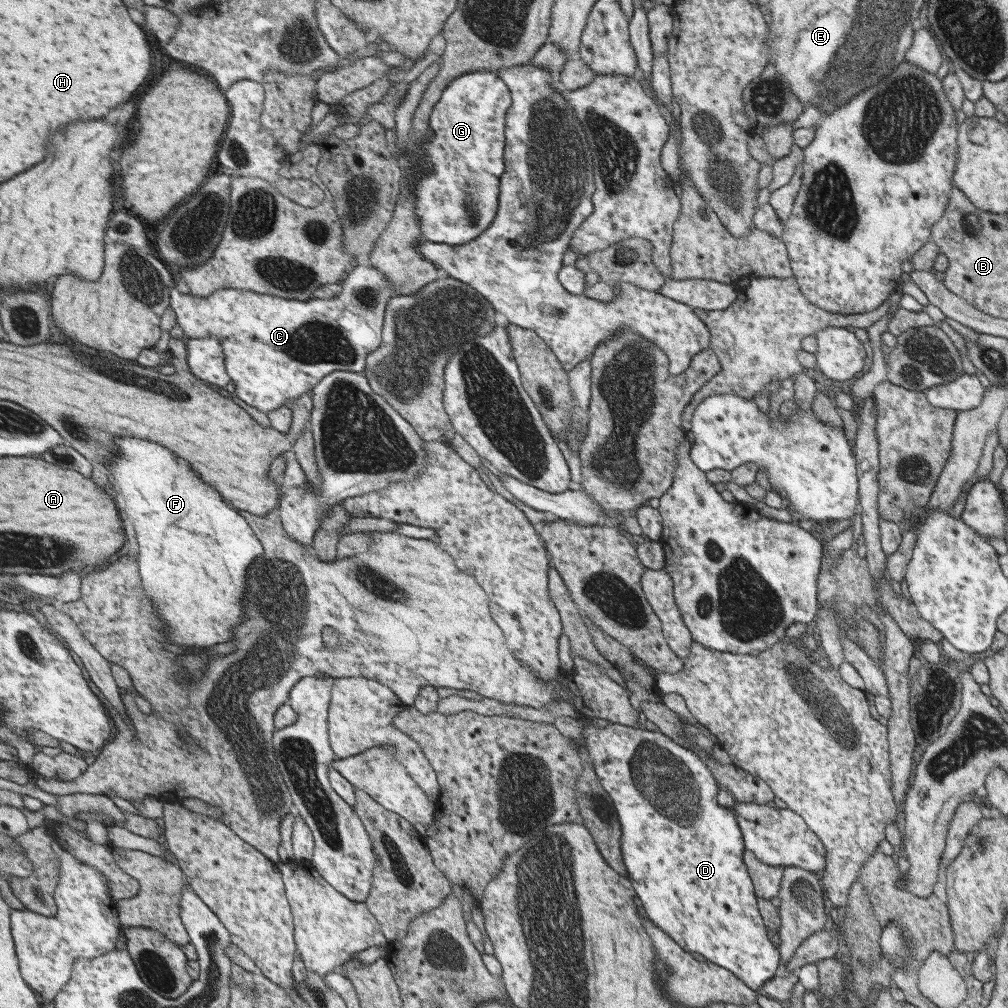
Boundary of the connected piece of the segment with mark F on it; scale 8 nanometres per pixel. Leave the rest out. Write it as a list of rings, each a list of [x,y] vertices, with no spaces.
[[[120,436],[119,438],[114,438],[118,444],[118,452],[114,456],[108,456],[106,458],[107,466],[107,475],[109,480],[116,482],[115,492],[121,494],[121,502],[125,504],[125,512],[130,521],[135,524],[135,533],[137,538],[139,538],[139,548],[137,556],[137,564],[140,568],[142,584],[145,584],[145,590],[147,594],[153,598],[155,606],[161,606],[157,608],[157,612],[161,614],[161,618],[165,620],[167,624],[167,630],[171,630],[171,640],[175,644],[183,644],[183,646],[197,646],[197,648],[205,648],[205,646],[215,646],[215,644],[221,644],[221,642],[229,642],[233,638],[233,628],[237,624],[241,624],[243,620],[243,596],[245,596],[245,586],[247,586],[247,570],[249,566],[253,566],[256,563],[259,557],[264,553],[264,543],[259,542],[259,537],[256,535],[256,531],[252,529],[252,526],[249,524],[248,520],[241,516],[238,508],[231,508],[223,498],[222,494],[217,492],[215,488],[211,488],[209,484],[205,484],[193,470],[191,470],[191,464],[183,458],[177,458],[171,450],[159,446],[159,444],[153,444],[149,442],[148,439],[143,438],[133,438],[132,436]]]

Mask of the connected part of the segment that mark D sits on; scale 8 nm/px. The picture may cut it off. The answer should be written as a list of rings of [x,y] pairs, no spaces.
[[[581,721],[581,724],[584,726],[582,735],[586,744],[585,754],[587,754],[584,758],[591,762],[597,778],[600,779],[601,786],[607,791],[608,797],[611,799],[611,805],[615,808],[616,818],[619,820],[621,829],[620,851],[623,855],[625,868],[629,872],[629,878],[631,878],[629,882],[633,882],[633,890],[639,898],[643,910],[645,910],[645,916],[653,918],[653,922],[657,922],[657,926],[685,952],[701,954],[705,960],[721,966],[725,970],[732,971],[737,978],[741,979],[741,982],[758,992],[761,985],[774,977],[776,968],[781,964],[781,958],[779,949],[773,945],[769,938],[767,928],[764,926],[764,919],[760,917],[759,907],[756,905],[755,887],[752,885],[751,875],[744,865],[743,832],[736,821],[736,815],[727,807],[720,807],[716,801],[716,777],[708,769],[703,759],[695,754],[693,750],[675,744],[668,736],[661,734],[659,731],[642,730],[638,727],[633,728],[613,723],[607,723],[604,728],[595,727],[594,724],[588,725],[584,721]]]

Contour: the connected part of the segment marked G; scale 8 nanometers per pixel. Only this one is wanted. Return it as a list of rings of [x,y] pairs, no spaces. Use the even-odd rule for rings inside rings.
[[[473,71],[467,74],[458,75],[453,79],[453,82],[449,83],[445,87],[443,93],[440,95],[440,100],[433,106],[431,113],[428,115],[429,134],[425,140],[425,144],[421,146],[421,149],[425,151],[425,159],[429,161],[431,165],[430,173],[421,173],[420,175],[413,175],[410,178],[412,187],[410,193],[414,196],[413,208],[417,223],[419,224],[419,231],[423,240],[432,243],[443,243],[451,246],[465,245],[467,242],[472,241],[475,237],[479,237],[480,233],[483,233],[489,224],[493,222],[495,212],[498,207],[499,196],[499,177],[503,174],[503,140],[504,140],[504,119],[507,109],[511,105],[511,98],[509,98],[508,87],[505,83],[501,82],[497,76],[497,72],[489,71]]]

